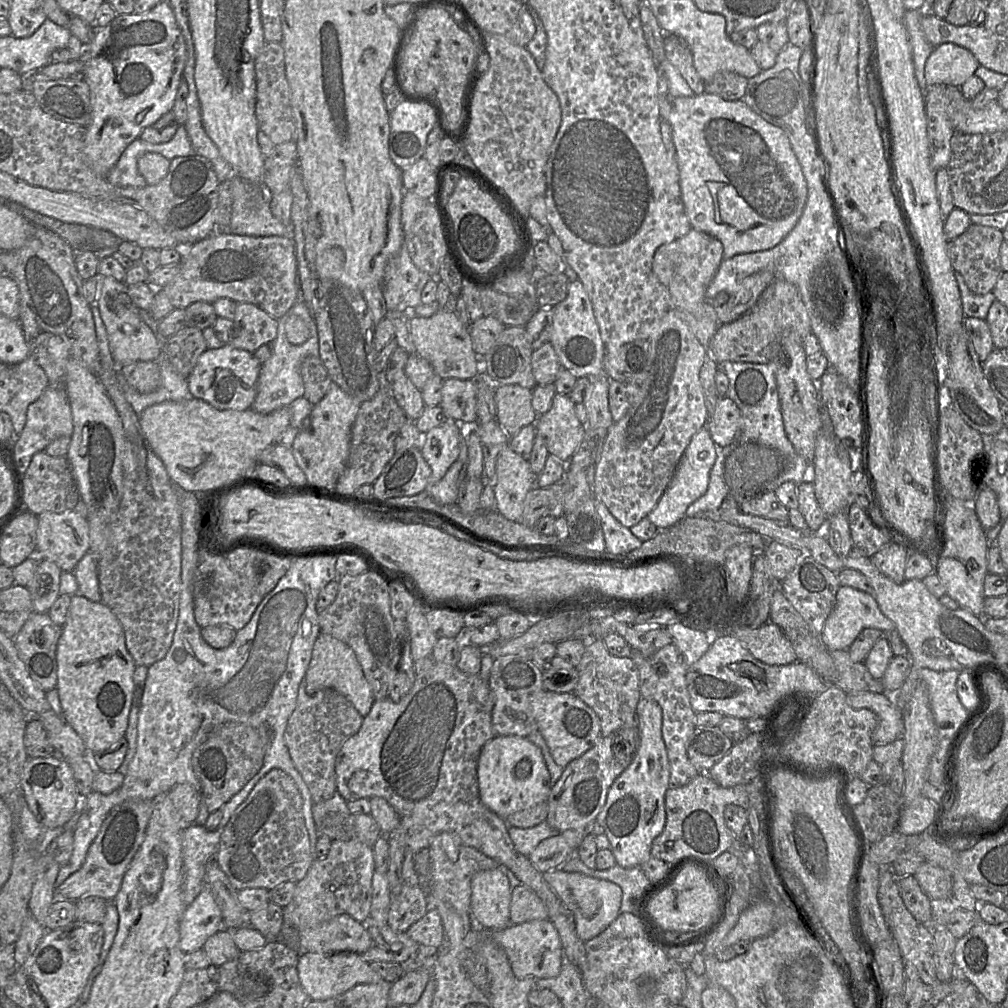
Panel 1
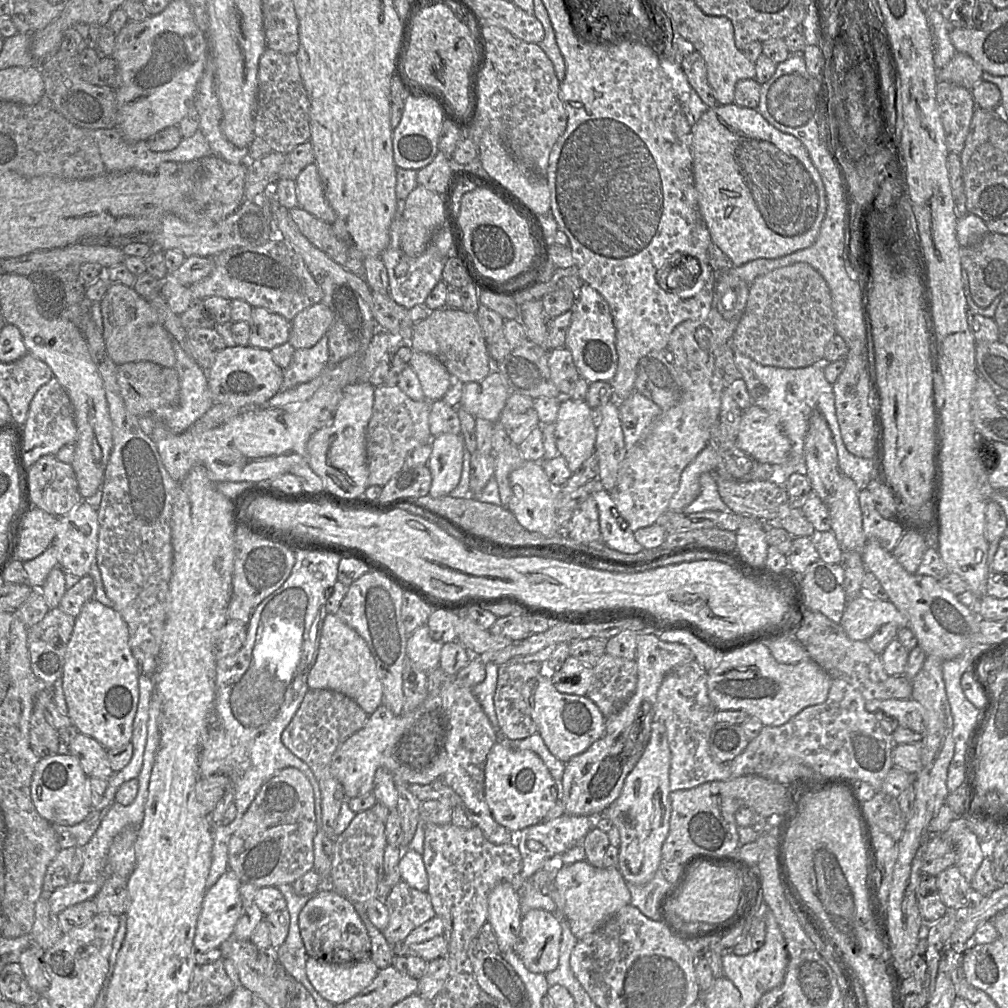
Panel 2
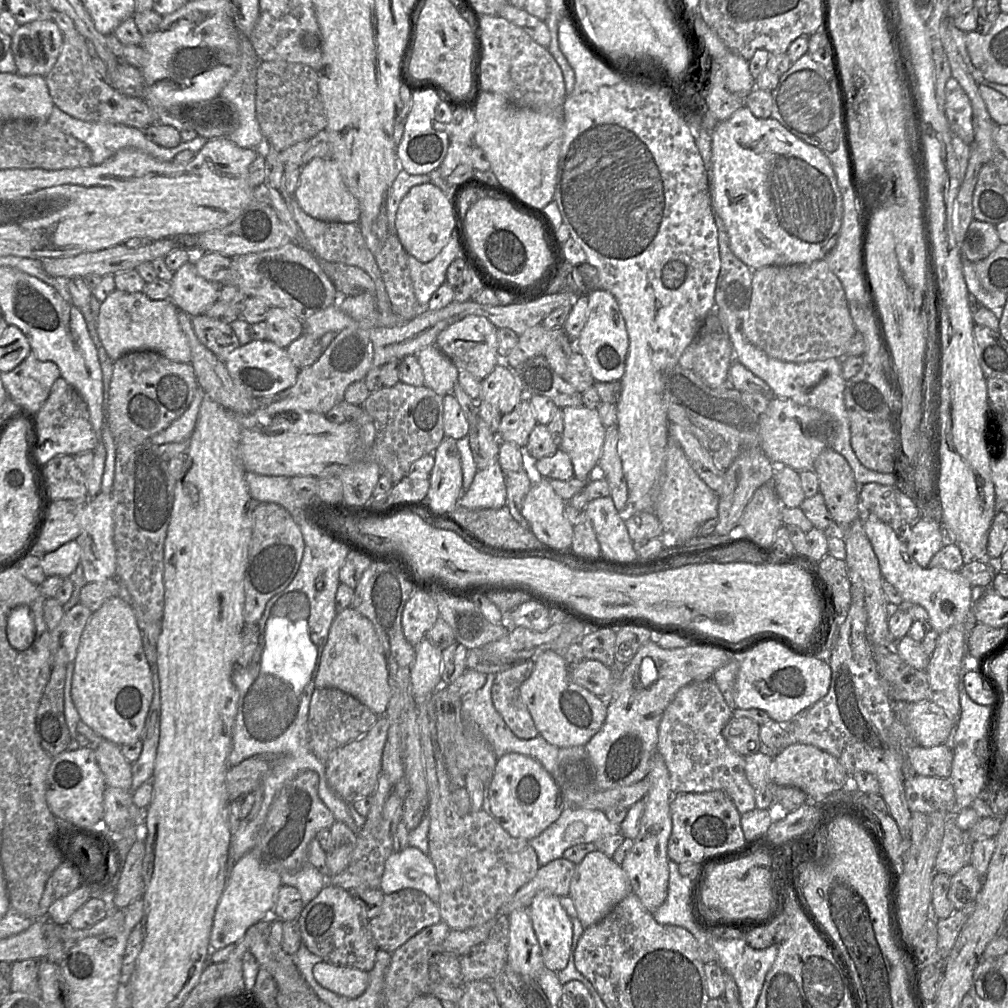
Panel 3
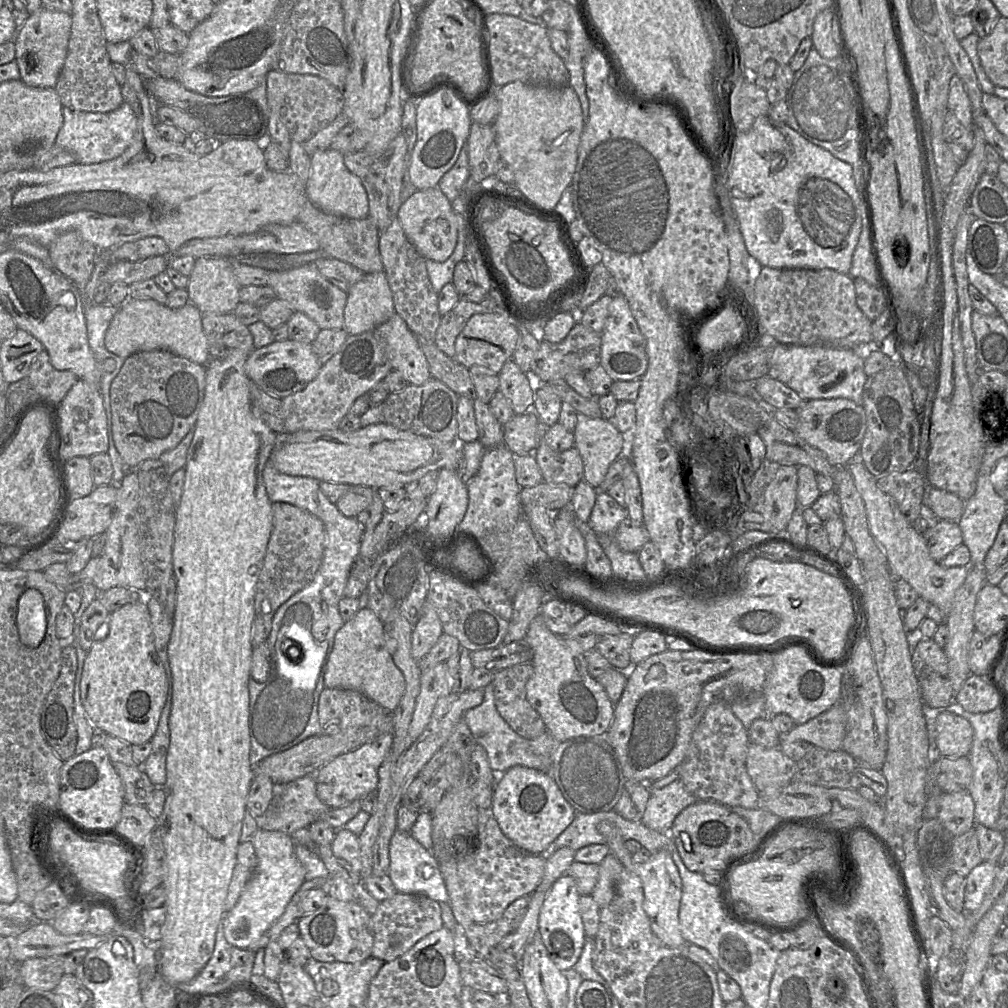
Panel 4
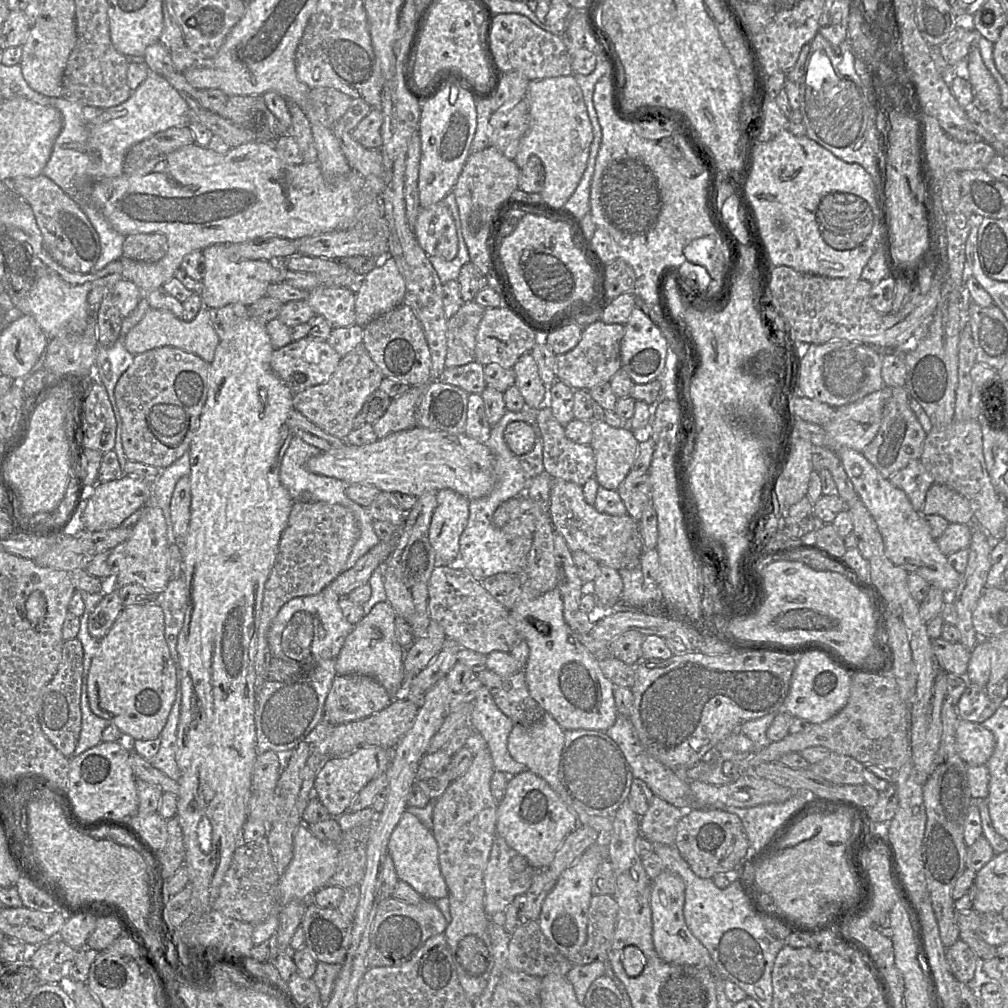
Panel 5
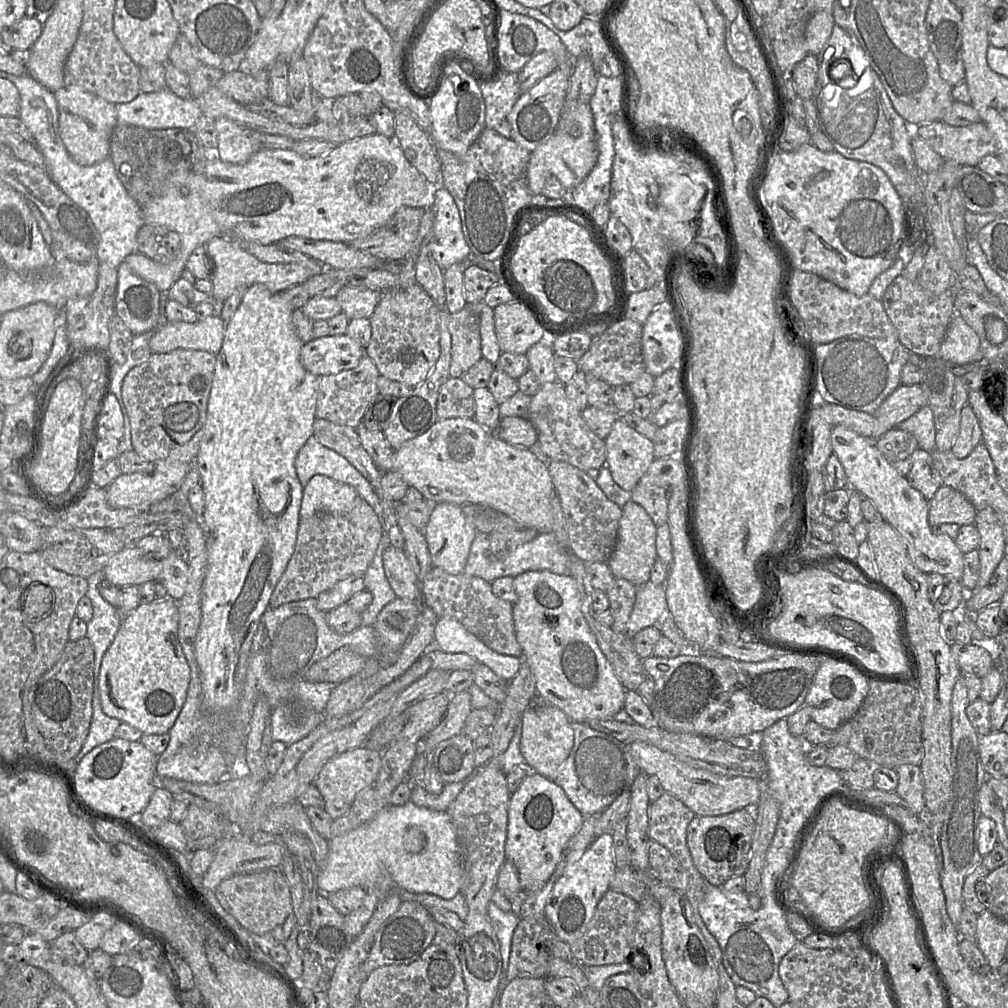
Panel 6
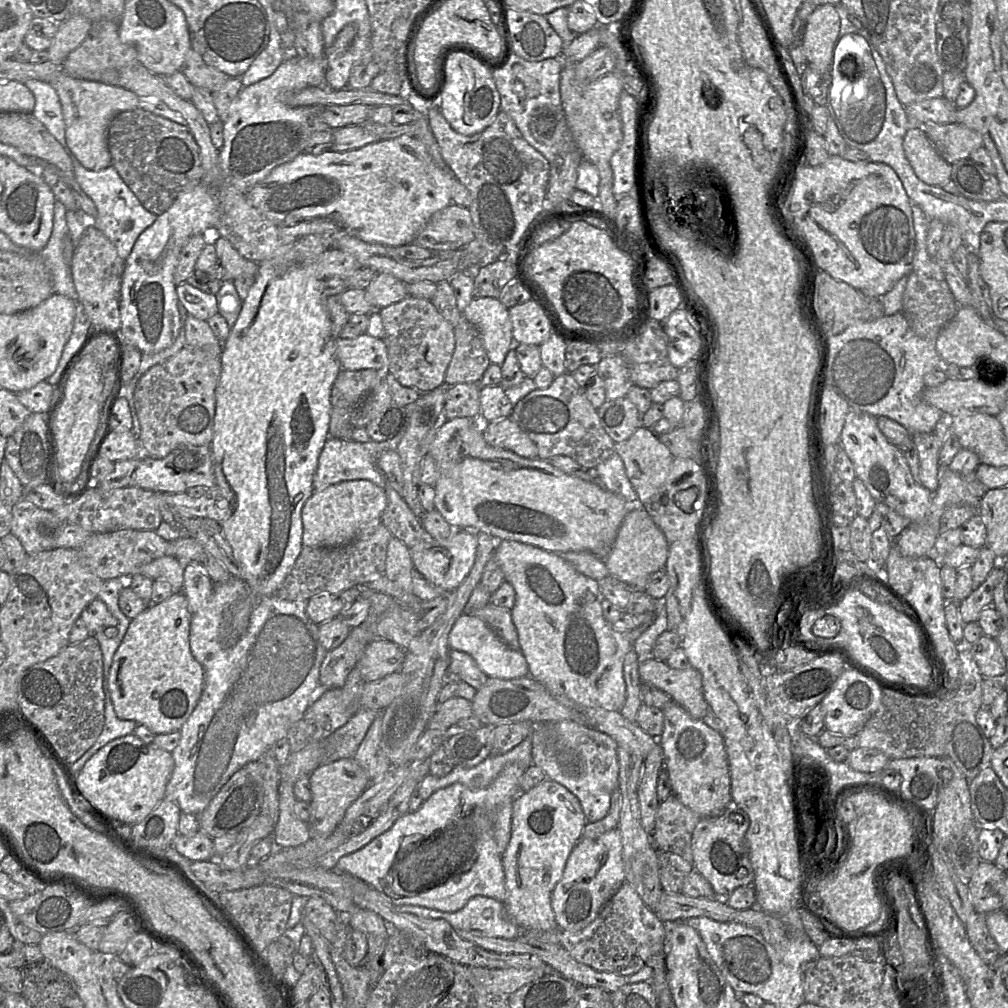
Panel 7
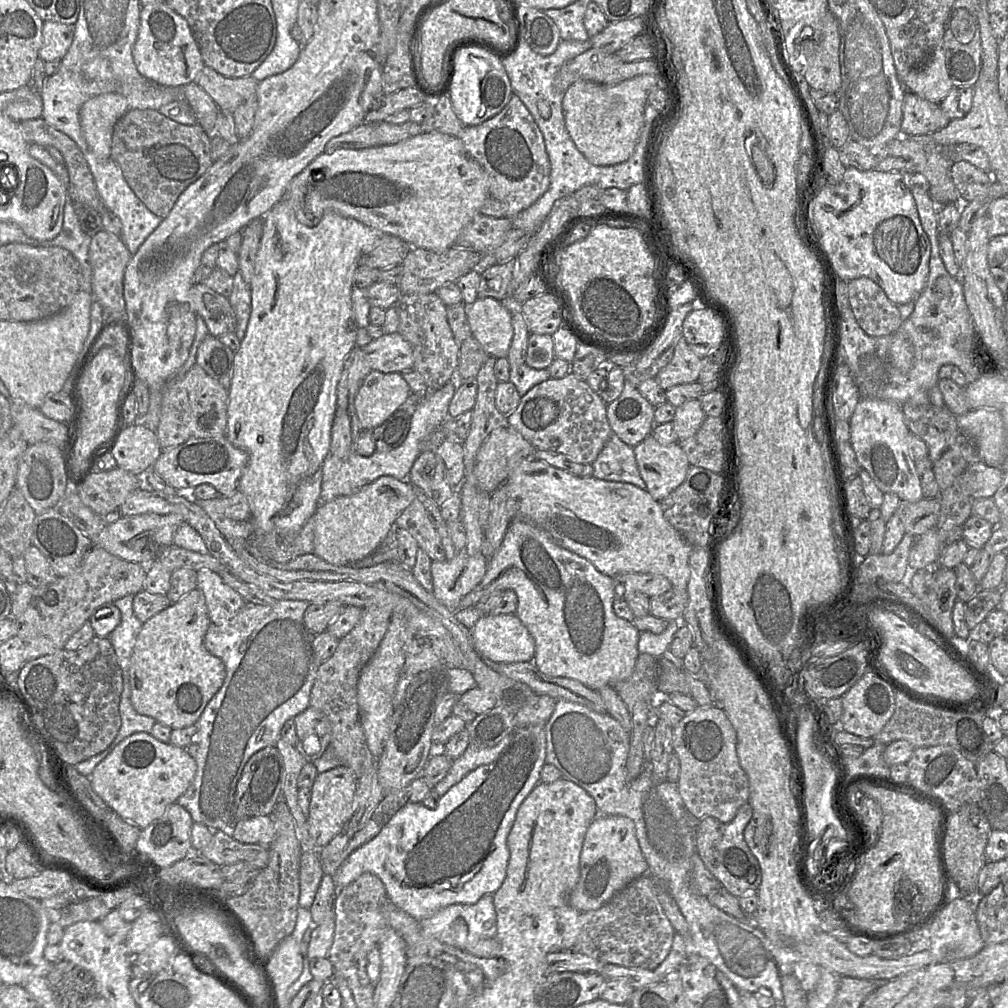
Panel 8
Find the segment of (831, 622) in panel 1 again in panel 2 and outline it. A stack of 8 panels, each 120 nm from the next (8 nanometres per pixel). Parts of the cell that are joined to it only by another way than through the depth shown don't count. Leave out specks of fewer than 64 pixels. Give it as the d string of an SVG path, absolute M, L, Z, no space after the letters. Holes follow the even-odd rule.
M866 593L846 602L839 622L847 636L855 641L867 641L877 628L886 623L894 623L901 629L908 627L908 618L890 601Z

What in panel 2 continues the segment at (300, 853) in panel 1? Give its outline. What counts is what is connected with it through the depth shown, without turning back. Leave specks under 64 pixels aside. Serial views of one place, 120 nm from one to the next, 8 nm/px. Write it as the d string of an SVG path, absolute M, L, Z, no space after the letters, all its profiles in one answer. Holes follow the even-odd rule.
M284 768L261 786L243 814L239 828L232 834L228 844L229 870L236 874L241 883L249 883L258 888L292 884L312 870L314 861L312 843L319 828L311 783L297 768Z

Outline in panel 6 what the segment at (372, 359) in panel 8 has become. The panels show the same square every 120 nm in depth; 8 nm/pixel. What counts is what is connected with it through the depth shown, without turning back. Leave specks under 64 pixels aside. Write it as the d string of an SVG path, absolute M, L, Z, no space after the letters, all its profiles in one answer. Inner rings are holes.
M347 334L313 339L300 352L304 368L317 377L355 368L365 354L359 342Z

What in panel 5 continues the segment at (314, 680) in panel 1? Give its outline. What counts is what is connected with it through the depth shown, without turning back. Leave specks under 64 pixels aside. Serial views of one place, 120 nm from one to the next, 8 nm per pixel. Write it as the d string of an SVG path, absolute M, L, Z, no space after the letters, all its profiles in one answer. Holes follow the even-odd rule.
M386 601L376 604L354 625L336 659L336 675L362 674L377 680L394 700L402 692L406 651L396 638L396 613Z

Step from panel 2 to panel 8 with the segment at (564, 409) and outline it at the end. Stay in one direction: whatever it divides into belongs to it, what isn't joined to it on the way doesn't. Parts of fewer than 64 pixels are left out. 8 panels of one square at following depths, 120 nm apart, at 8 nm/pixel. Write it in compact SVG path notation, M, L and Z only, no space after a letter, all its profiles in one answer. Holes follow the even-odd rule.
M650 434L632 448L640 476L654 500L663 500L685 480L690 464L678 443L662 445Z

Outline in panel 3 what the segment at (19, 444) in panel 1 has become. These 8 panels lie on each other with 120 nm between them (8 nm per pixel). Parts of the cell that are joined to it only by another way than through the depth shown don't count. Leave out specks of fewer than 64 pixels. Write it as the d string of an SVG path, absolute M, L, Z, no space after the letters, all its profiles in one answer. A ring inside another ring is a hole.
M62 377L54 382L48 398L32 419L37 437L33 459L40 466L58 455L73 456L83 451L92 451L98 444L85 401Z

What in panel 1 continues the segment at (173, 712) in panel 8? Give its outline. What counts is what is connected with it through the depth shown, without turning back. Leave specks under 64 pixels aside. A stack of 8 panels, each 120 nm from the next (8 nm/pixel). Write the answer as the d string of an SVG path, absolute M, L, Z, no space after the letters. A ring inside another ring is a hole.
M79 594L73 595L56 649L57 685L62 718L82 739L88 753L104 751L124 737L135 685L135 663L126 648L125 634L116 615L102 602L93 602Z

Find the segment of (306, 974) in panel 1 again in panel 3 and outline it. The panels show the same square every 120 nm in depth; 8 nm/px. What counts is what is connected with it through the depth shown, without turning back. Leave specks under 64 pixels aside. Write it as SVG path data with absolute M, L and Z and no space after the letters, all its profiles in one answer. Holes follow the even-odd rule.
M328 962L313 967L315 980L325 989L347 998L357 998L368 986L369 974L354 967L336 966Z

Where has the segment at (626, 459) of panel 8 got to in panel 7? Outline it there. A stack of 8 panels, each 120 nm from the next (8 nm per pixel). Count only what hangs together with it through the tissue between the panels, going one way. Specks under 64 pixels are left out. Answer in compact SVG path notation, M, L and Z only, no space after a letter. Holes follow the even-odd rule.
M614 451L605 461L596 466L599 483L628 502L639 502L624 467L621 457Z

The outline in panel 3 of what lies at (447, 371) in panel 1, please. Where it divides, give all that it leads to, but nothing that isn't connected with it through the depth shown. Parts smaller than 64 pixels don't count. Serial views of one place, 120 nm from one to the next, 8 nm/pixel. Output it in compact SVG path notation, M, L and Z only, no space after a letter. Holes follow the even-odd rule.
M467 315L443 329L435 343L460 371L467 371L477 379L484 379L498 363L497 326L481 315Z

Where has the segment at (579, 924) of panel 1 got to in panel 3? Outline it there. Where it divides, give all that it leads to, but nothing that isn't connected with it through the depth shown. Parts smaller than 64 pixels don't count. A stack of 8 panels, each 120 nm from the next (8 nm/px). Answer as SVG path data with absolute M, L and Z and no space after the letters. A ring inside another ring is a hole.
M594 851L587 854L576 865L575 873L570 883L569 896L573 900L577 918L586 929L606 917L614 906L631 892L632 887L621 865L604 853Z

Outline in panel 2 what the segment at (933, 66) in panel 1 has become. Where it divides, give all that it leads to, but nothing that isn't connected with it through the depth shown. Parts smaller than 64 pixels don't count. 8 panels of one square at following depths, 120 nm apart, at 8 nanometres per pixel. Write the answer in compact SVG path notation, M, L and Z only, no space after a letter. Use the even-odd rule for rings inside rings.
M956 52L953 58L937 71L938 82L951 82L970 90L982 80L983 70L970 56Z

